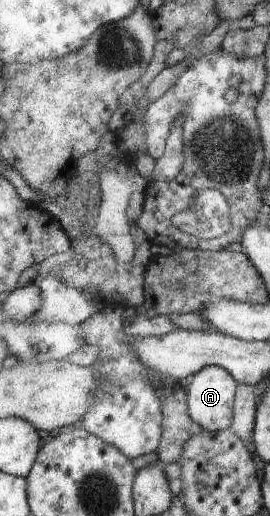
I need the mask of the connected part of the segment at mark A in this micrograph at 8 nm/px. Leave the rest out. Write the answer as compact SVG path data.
M207 366L191 377L191 384L186 394L189 415L195 423L211 433L229 429L233 415L233 397L238 385L233 381L234 376L219 366Z

